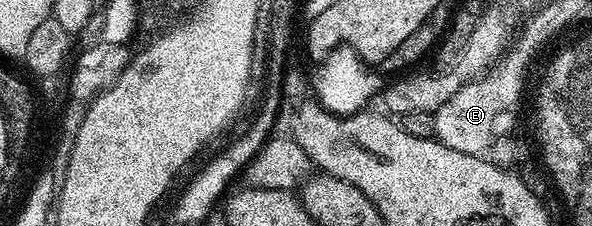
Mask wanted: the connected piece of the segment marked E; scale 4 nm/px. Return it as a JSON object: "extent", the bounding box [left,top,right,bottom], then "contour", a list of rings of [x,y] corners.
{"extent":[433,25,549,156],"contour":[[[537,25],[528,32],[518,34],[508,50],[493,65],[461,87],[441,108],[435,110],[433,134],[439,142],[454,151],[481,156],[495,146],[493,144],[499,137],[503,135],[503,138],[513,130],[511,128],[519,112],[527,68],[536,52],[549,40],[543,32],[544,27]]]}

